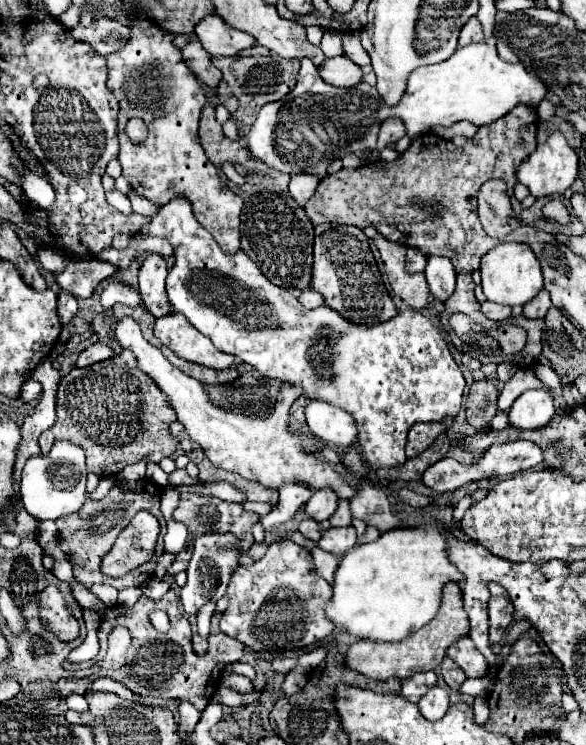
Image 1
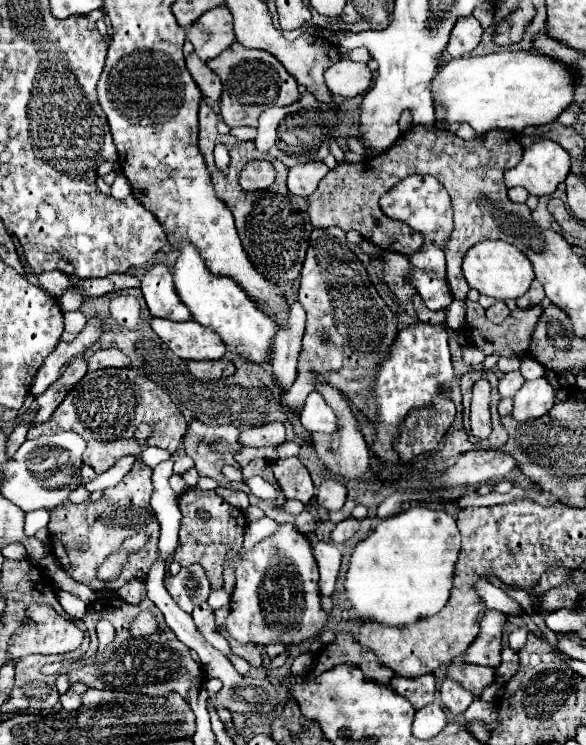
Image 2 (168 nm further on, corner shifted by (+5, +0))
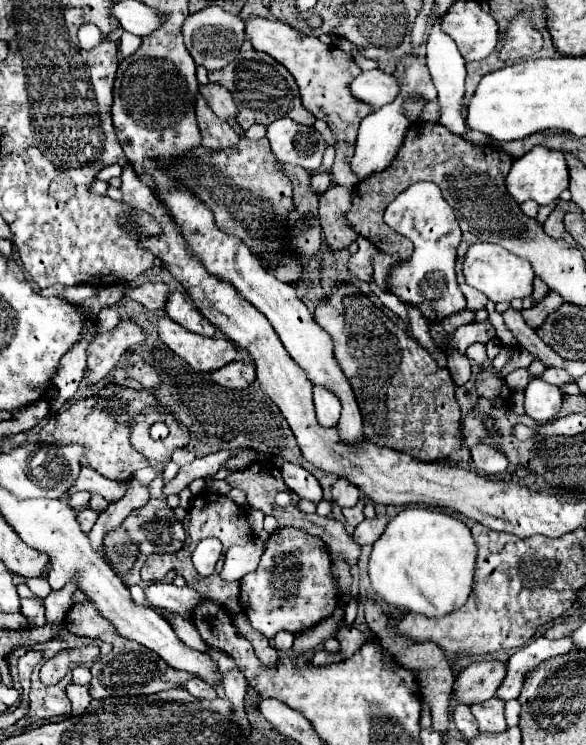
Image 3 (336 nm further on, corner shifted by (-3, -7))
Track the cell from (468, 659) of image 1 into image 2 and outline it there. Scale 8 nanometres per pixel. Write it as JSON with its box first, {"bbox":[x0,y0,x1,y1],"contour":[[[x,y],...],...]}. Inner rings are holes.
{"bbox":[448,660,494,700],"contour":[[[456,660],[448,668],[448,676],[454,682],[462,684],[464,690],[472,692],[474,700],[480,700],[482,690],[494,682],[494,670],[492,668],[476,668],[472,664],[464,664],[462,660]]]}

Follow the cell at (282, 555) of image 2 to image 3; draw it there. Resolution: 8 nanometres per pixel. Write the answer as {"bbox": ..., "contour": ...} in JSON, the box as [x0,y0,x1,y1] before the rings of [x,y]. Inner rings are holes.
{"bbox":[238,527,338,641],"contour":[[[282,527],[282,529],[274,531],[270,535],[270,539],[266,541],[266,551],[260,559],[258,569],[248,573],[240,581],[238,601],[240,601],[242,611],[248,615],[252,629],[260,631],[268,641],[272,641],[276,637],[276,633],[280,633],[280,631],[290,631],[294,635],[300,635],[300,633],[308,631],[310,627],[314,627],[316,623],[330,617],[338,605],[338,591],[332,583],[330,563],[332,563],[330,553],[320,537],[308,535],[296,527]]]}

